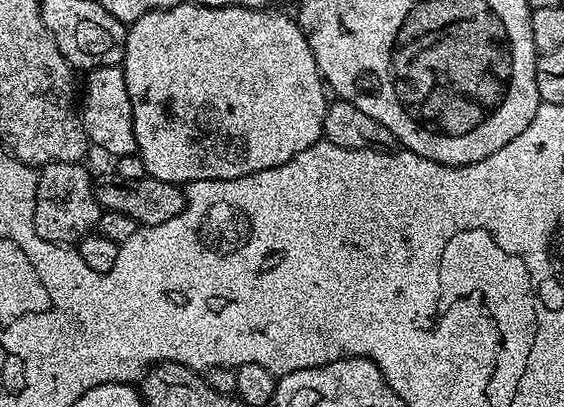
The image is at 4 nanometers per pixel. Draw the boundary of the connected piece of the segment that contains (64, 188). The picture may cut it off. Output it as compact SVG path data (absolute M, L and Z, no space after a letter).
M58 161L48 163L45 167L39 168L36 176L36 200L34 201L34 229L36 235L42 237L47 243L59 243L61 245L76 245L81 239L96 231L96 223L100 220L101 205L96 199L94 178L84 168L83 162L67 163Z

